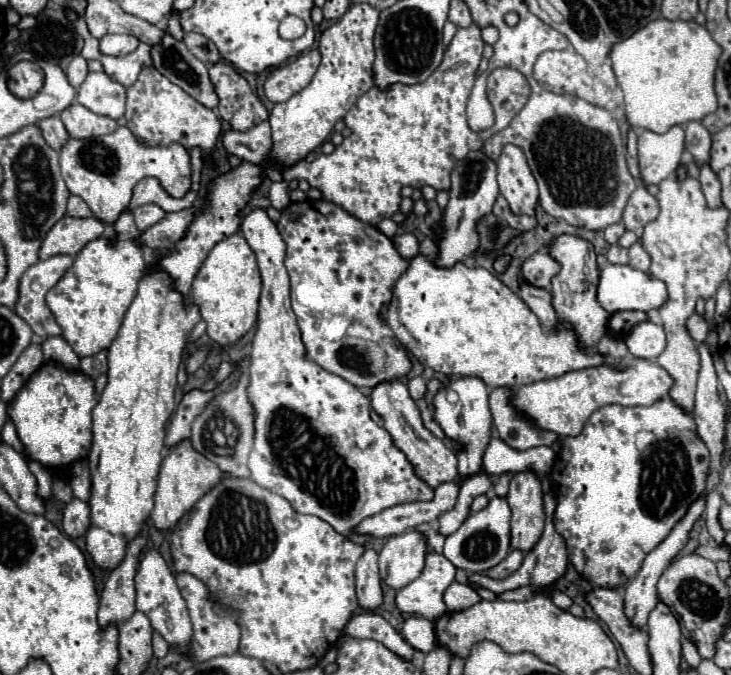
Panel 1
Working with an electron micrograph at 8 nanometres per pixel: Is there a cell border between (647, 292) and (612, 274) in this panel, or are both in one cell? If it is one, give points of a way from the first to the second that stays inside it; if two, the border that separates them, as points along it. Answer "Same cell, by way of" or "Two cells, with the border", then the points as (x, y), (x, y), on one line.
Same cell, by way of (648, 290), (633, 284)

